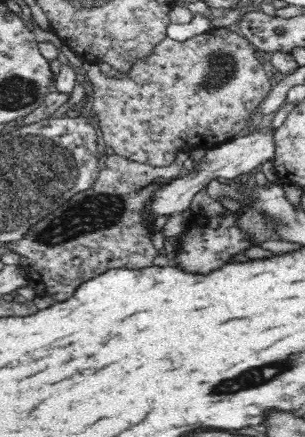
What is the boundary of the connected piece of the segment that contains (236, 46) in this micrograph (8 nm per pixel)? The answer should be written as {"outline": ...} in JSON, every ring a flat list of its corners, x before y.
{"outline":[[214,28,202,35,195,35,186,39,186,41,174,41,166,36,166,39,162,39,154,49,148,58,134,62,130,72,123,76,117,75,104,75,101,73,98,66,83,62,83,71,87,79,91,80,93,84,93,110,98,117,98,125,102,132,102,139,108,147,112,147,115,153,129,159,130,161,137,161,138,163,152,165,154,167,164,167,170,165,174,160,178,152,190,152,196,149,210,149,216,147,218,144,227,142,228,140,236,137,237,134,241,134,246,131,247,122,251,117,252,111,265,101,268,93,273,89,273,81,269,79,264,71,262,60,258,59,259,51,256,47,250,43,245,36,240,36,236,32,232,32,228,28]]}

